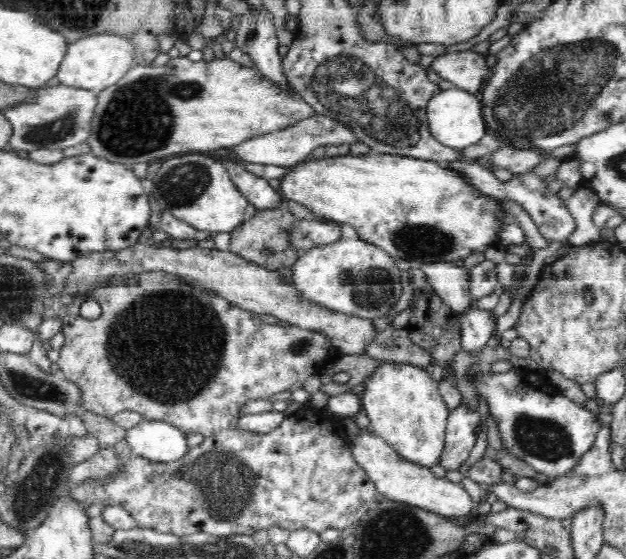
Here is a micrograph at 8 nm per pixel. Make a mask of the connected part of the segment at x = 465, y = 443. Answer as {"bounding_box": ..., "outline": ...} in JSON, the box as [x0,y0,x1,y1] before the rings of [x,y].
{"bounding_box":[440,406,480,470],"outline":[[[464,406],[450,411],[446,425],[445,452],[442,454],[440,466],[456,470],[468,460],[476,436],[480,432],[480,414],[470,412]]]}

